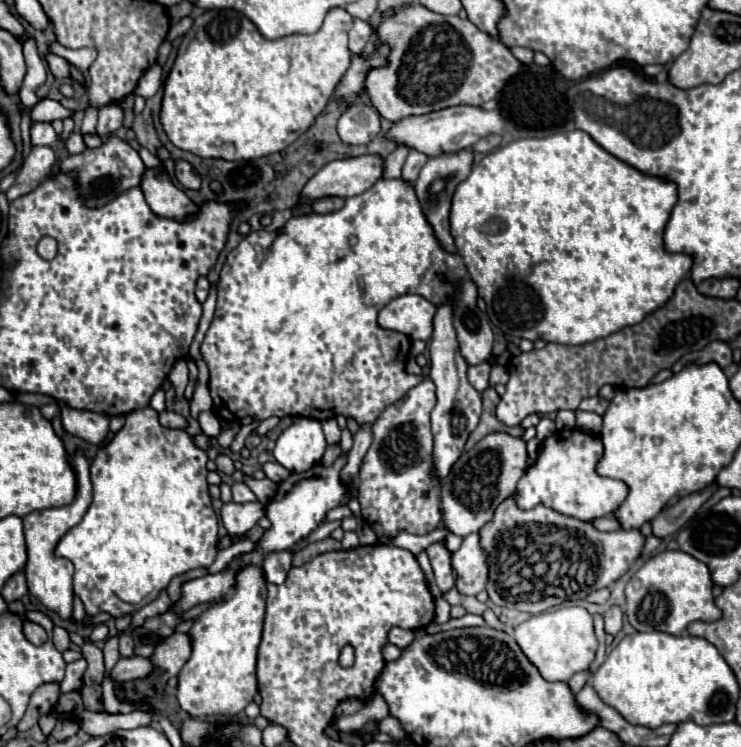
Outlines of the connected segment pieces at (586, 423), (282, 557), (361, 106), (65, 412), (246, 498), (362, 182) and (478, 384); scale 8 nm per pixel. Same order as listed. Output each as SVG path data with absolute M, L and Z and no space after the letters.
M576 410L576 428L588 434L598 434L602 426L602 418L594 412L584 412L584 410Z
M292 550L268 554L268 556L264 558L264 562L262 562L262 570L264 570L266 582L282 584L282 582L286 580L288 570L292 568L292 556L294 556Z
M354 102L338 118L336 130L346 144L368 144L380 132L380 116L364 102Z
M70 406L62 408L62 426L66 432L92 442L100 444L108 434L110 418L106 414L98 414L92 410L74 410Z
M236 482L236 484L232 486L232 494L234 494L234 502L240 502L240 504L244 504L244 502L254 502L254 500L256 500L256 494L254 494L244 482Z
M378 156L334 160L306 182L306 186L300 192L300 198L314 202L328 196L358 196L382 178L382 164L384 160Z
M482 362L478 366L470 366L468 368L468 382L478 390L484 392L488 388L488 380L490 380L490 364Z

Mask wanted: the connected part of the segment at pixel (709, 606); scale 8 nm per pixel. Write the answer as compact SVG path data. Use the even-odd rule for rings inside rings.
M666 550L652 556L644 566L632 576L626 586L626 616L628 622L638 632L668 632L668 634L682 634L686 626L694 620L712 622L722 616L718 606L714 604L712 594L712 578L708 566L694 556L682 550Z

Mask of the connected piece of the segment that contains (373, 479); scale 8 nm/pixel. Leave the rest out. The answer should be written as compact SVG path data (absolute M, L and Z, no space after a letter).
M424 378L372 424L372 444L358 474L358 500L364 522L378 538L392 538L400 532L430 534L440 526L440 478L434 474L430 430L430 412L436 406L434 390L434 382Z

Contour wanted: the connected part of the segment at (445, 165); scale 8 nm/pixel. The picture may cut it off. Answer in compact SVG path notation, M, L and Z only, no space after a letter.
M460 150L456 154L442 154L442 156L436 156L436 158L430 158L426 162L426 166L422 166L420 170L420 176L418 180L414 182L414 192L422 204L422 212L428 220L428 224L432 226L434 230L434 236L436 240L440 242L440 246L446 250L446 252L452 252L456 254L456 246L454 246L454 238L450 234L450 224L448 224L448 216L450 216L450 200L452 200L452 194L456 190L456 186L468 178L470 170L472 170L472 158L474 158L474 152L472 150Z

